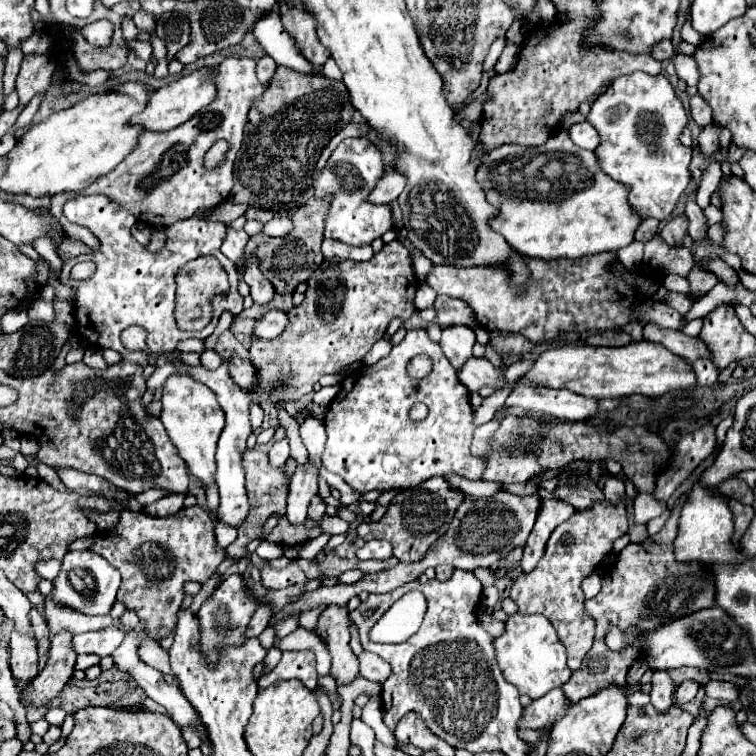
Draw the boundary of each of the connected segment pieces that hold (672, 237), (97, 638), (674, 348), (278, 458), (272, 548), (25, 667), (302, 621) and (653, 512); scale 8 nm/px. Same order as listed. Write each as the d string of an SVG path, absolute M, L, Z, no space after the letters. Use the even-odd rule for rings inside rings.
M676 216L676 218L668 220L668 224L662 228L660 238L668 246L678 246L678 244L682 244L682 238L686 234L688 234L688 218L686 216Z
M104 628L98 632L86 632L72 638L72 650L76 654L98 654L98 656L110 656L114 648L122 642L124 632L118 628Z
M648 322L648 324L644 324L642 336L648 342L662 344L672 354L678 354L686 362L694 362L696 358L710 358L710 352L706 350L706 344L700 338L690 338L684 332L678 332L678 330L660 328L660 326Z
M288 438L276 442L276 444L272 446L272 450L270 450L270 462L272 462L272 466L282 466L282 464L288 460L288 452L290 452L290 448L288 448Z
M266 540L262 541L255 552L259 557L267 561L284 556L282 546Z
M18 630L10 634L10 670L18 684L28 684L38 674L36 640L22 636Z
M315 608L302 613L299 617L299 625L305 629L312 631L320 616L320 608Z
M639 493L634 501L635 523L646 524L666 510L666 503L656 500L651 494Z

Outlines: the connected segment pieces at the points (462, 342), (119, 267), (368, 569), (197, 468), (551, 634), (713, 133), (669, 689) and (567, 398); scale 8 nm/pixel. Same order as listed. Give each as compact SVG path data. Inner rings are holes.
M450 326L442 330L440 346L450 360L450 364L456 368L456 372L462 370L468 358L472 358L472 346L476 342L476 336L472 328L466 326Z
M102 194L70 198L64 206L64 216L70 222L86 224L102 244L100 252L84 254L84 256L78 256L74 260L64 262L62 274L60 274L60 280L70 284L76 290L74 302L76 302L76 320L78 320L80 338L86 340L90 346L112 348L124 360L146 366L148 354L140 352L140 350L126 350L120 340L122 330L126 330L128 326L142 326L148 332L148 336L146 336L148 350L154 354L162 354L162 352L174 350L182 338L204 340L206 336L210 336L214 332L222 312L230 312L234 318L240 316L242 296L238 294L238 272L234 270L234 262L230 262L220 252L220 244L226 236L226 224L216 222L216 220L208 220L208 214L212 214L212 210L214 208L200 208L192 218L176 222L174 226L168 226L164 248L158 252L150 252L142 244L138 244L136 238L130 234L132 226L136 224L136 218L130 212L126 212L120 204L116 204L114 200L110 200L108 196L102 196ZM204 254L216 256L218 262L222 264L222 268L228 272L230 294L224 296L220 306L214 310L212 322L204 330L190 334L190 332L178 330L178 326L176 326L176 318L174 318L176 282L174 282L174 276L182 264L196 260L198 256L204 256ZM78 262L94 262L96 264L96 270L88 280L72 280L70 278L70 268Z
M390 558L390 562L364 560L364 562L360 562L360 564L356 566L356 570L360 570L362 574L374 574L374 572L378 572L378 570L382 570L382 568L390 568L390 566L396 566L396 564L398 564L398 560L396 560L396 558Z
M174 374L166 380L164 384L164 394L162 394L162 414L160 420L168 432L168 438L172 440L174 448L178 450L178 456L184 460L186 468L190 470L190 474L194 474L198 480L202 480L208 488L206 488L206 496L208 496L208 508L212 512L216 512L218 506L218 490L216 490L216 482L214 482L214 474L216 474L216 442L220 438L222 426L224 426L224 414L222 408L218 406L218 400L214 398L214 392L208 386L200 386L200 382L192 380L186 374Z
M514 614L506 622L506 632L494 640L496 658L504 672L504 678L512 682L520 694L540 698L548 694L552 688L560 688L570 678L570 668L566 666L566 648L562 646L554 626L542 614L524 616Z
M710 124L710 126L706 126L702 132L700 132L700 136L698 136L698 150L700 150L700 154L702 156L706 156L706 158L710 158L718 148L720 148L720 144L718 144L718 134L720 134L720 126L718 124Z
M656 670L654 678L652 678L652 690L650 690L650 698L652 698L652 706L658 712L664 712L672 706L672 694L676 690L676 682L668 676L666 670Z
M516 382L514 390L510 392L505 407L520 406L536 412L554 414L560 420L588 420L598 416L598 400L578 396L568 390L542 390L540 386L522 386Z

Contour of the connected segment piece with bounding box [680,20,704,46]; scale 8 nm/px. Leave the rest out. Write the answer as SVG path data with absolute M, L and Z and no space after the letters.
M686 20L684 22L684 26L682 26L682 40L686 40L686 42L690 42L690 44L694 44L694 46L698 46L702 40L704 40L704 36L702 34L698 34L692 26L690 26L690 22Z

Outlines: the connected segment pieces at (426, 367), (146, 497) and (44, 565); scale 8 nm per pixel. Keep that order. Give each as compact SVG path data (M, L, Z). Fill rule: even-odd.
M418 355L410 360L407 369L413 378L424 378L432 371L432 360L426 355Z
M152 488L148 491L145 491L144 494L140 494L140 496L138 496L138 500L142 502L142 506L148 506L148 504L152 504L152 502L155 502L156 500L172 493L175 492L172 492L168 489Z
M44 560L44 562L36 562L36 570L38 570L38 576L42 576L44 580L54 580L54 578L58 576L60 562L58 562L58 560Z

